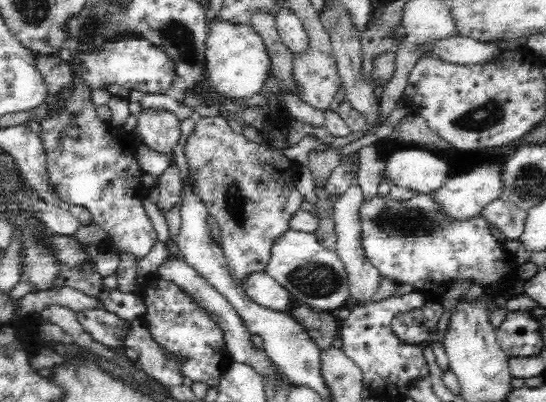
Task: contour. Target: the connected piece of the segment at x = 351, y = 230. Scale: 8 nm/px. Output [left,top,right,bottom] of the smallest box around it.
[333,179,382,304]

